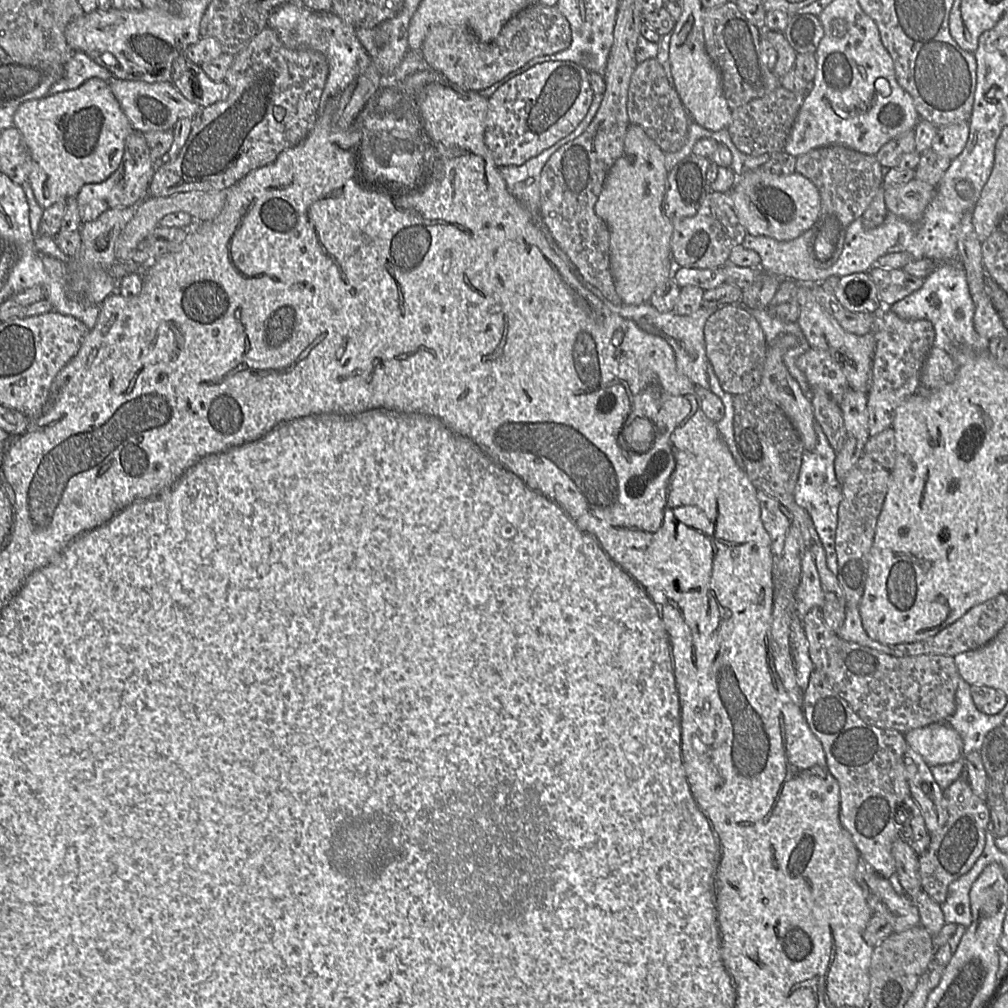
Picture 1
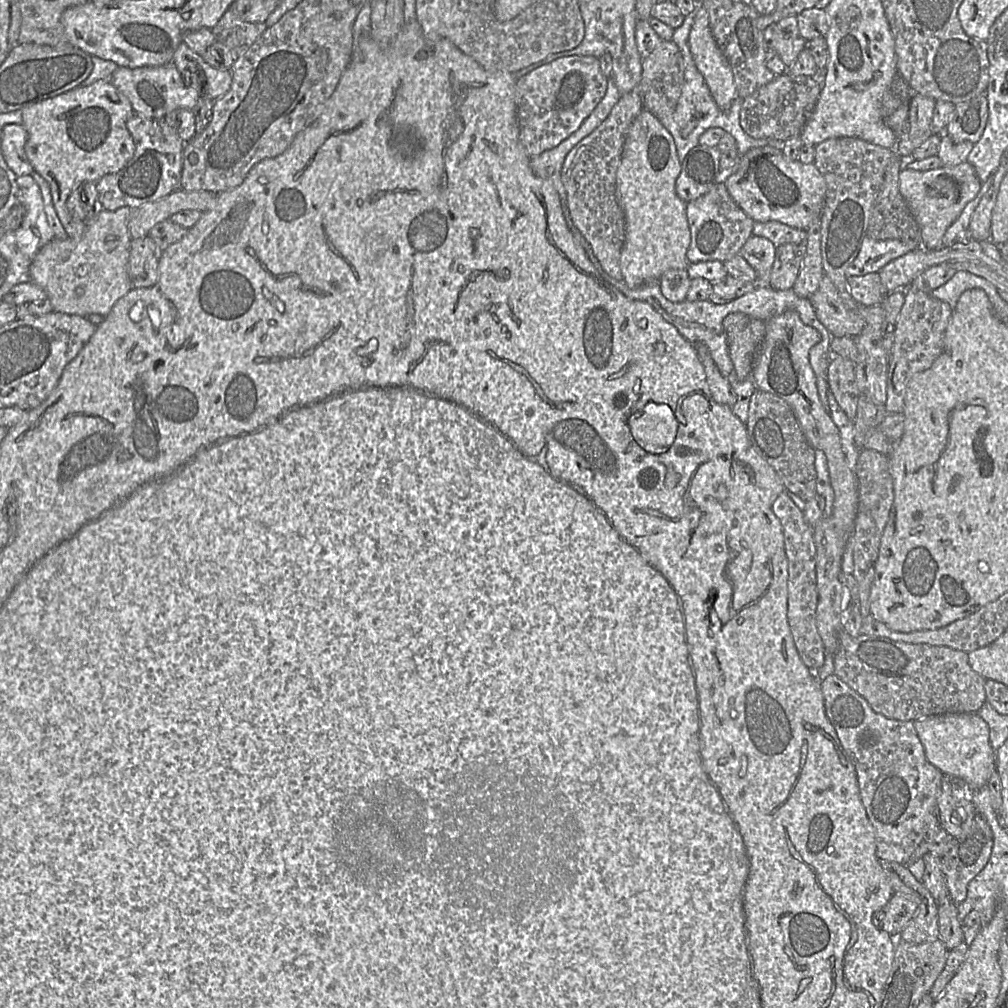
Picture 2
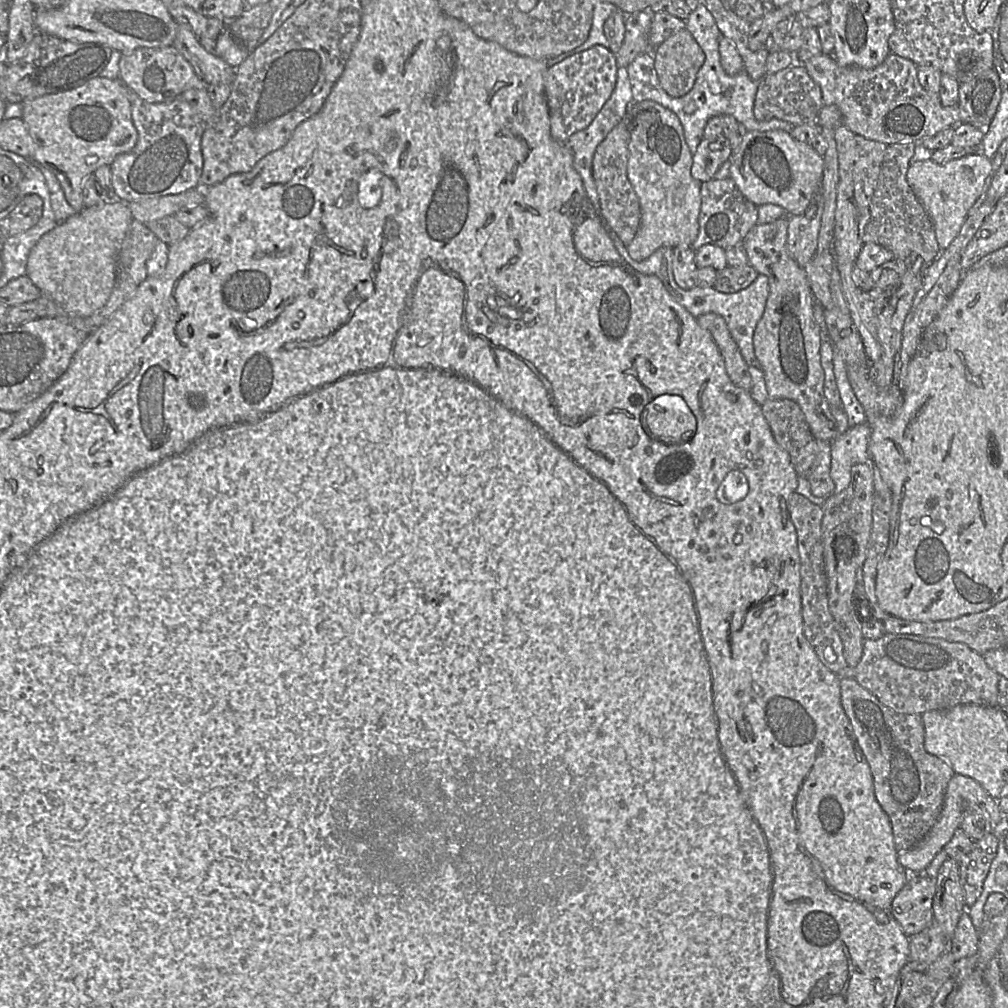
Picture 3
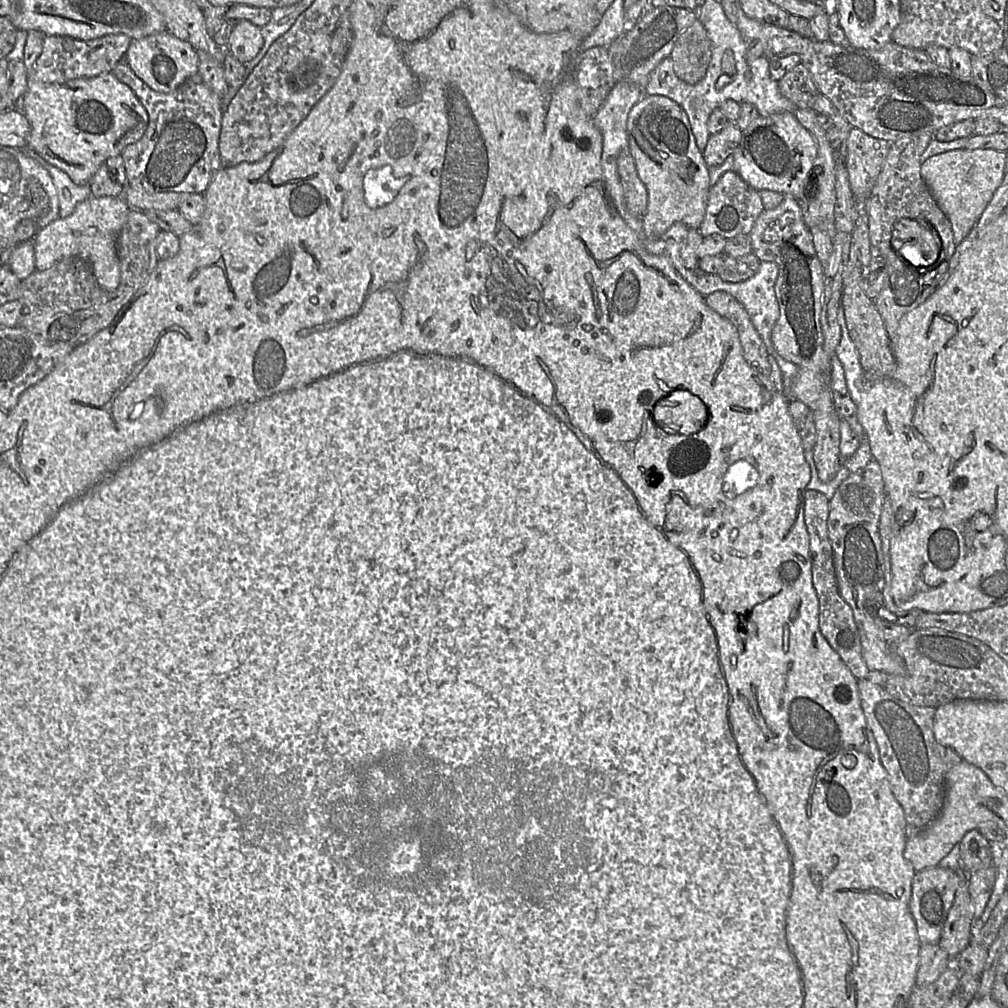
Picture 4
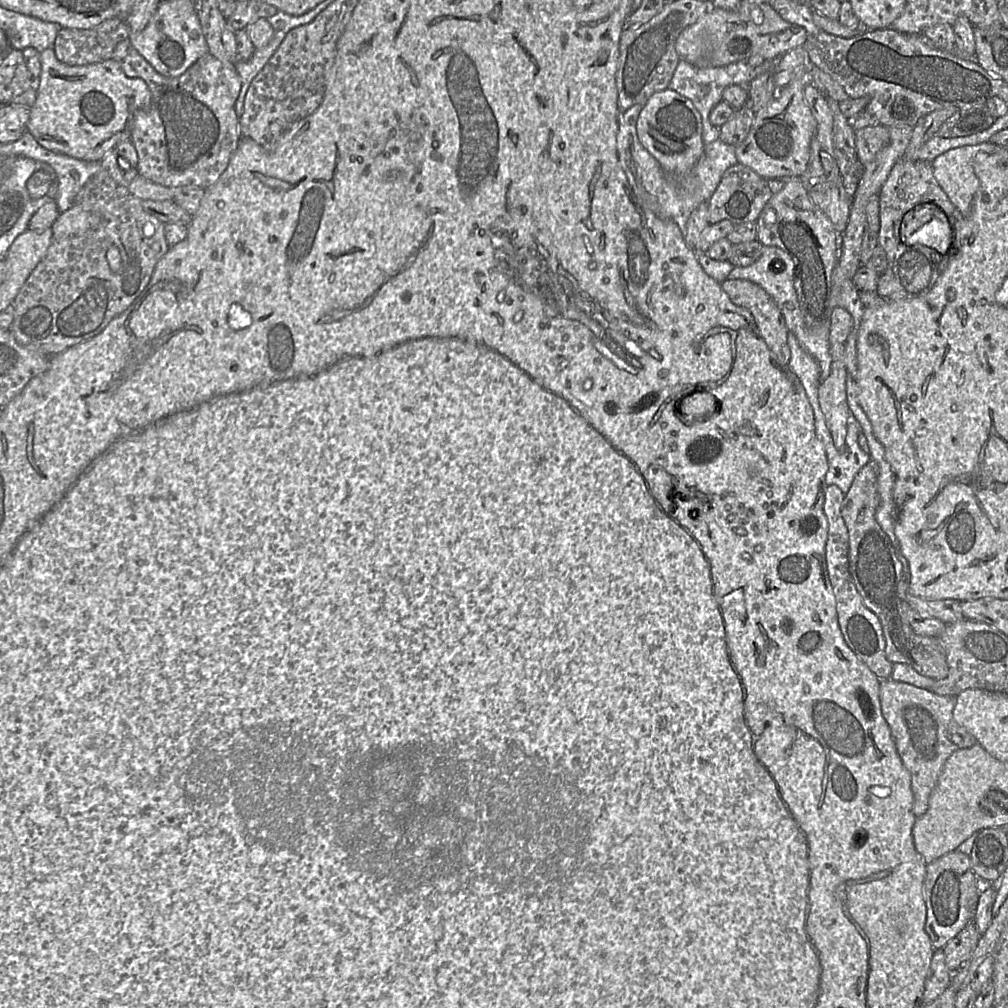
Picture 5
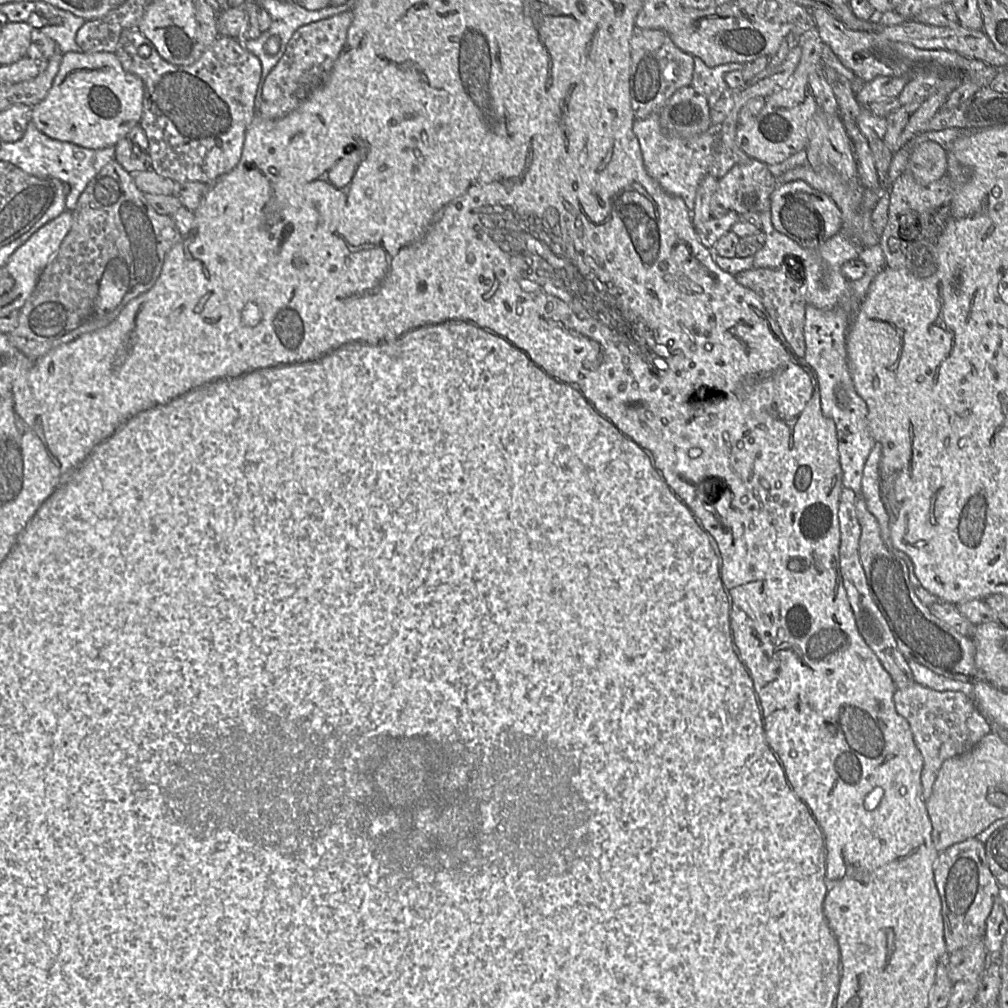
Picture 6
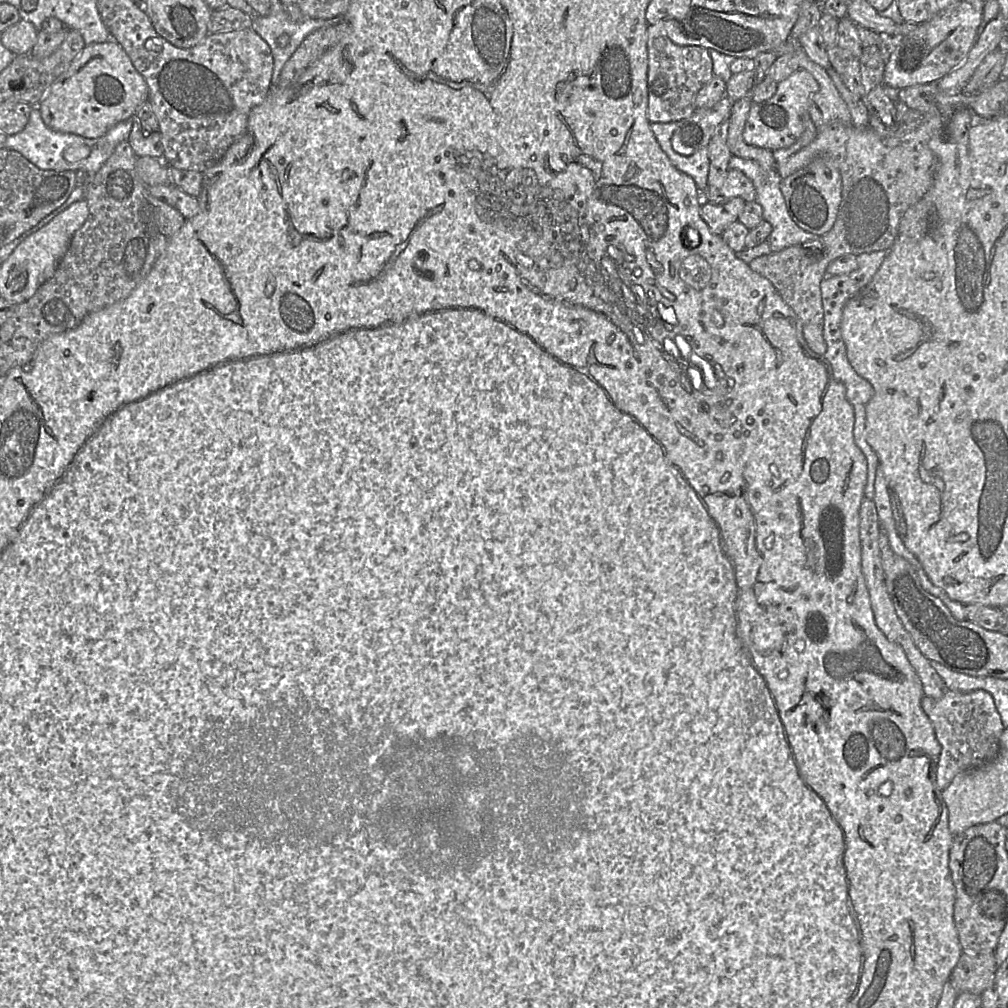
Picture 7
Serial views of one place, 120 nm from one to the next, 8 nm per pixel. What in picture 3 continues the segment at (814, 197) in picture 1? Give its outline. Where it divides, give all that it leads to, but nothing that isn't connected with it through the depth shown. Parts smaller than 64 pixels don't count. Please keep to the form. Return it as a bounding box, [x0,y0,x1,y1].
[729,130,824,216]

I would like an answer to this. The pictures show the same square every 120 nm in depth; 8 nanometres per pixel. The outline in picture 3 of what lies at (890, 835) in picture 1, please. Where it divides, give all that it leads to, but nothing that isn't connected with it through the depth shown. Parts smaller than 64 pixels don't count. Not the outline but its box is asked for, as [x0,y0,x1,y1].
[840,677,954,852]

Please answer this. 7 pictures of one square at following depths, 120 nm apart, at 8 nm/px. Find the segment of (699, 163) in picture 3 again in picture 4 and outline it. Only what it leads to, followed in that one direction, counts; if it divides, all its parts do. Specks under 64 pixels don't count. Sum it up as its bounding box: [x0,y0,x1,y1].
[702,122,743,168]

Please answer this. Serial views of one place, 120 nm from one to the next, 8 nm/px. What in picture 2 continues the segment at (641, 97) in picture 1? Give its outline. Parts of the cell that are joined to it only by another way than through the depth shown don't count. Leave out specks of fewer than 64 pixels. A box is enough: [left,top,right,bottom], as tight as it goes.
[637,40,685,115]

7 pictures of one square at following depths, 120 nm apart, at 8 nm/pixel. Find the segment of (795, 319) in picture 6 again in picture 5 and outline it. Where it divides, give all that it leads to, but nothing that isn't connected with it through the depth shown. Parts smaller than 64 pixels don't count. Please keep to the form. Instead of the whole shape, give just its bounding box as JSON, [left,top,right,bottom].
[721,280,791,361]

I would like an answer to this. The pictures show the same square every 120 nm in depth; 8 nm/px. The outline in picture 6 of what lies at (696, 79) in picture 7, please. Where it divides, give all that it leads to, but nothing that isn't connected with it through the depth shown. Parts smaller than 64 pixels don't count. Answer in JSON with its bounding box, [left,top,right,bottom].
[629,26,693,119]

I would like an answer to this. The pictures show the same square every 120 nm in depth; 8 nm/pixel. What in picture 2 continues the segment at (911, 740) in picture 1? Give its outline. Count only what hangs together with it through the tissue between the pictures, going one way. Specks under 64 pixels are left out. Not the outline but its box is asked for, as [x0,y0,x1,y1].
[914,713,996,789]

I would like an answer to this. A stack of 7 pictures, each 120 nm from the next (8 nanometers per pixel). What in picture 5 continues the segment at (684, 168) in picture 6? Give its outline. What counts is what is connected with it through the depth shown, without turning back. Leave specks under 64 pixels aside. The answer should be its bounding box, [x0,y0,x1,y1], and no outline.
[617,105,738,233]

